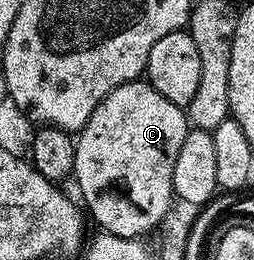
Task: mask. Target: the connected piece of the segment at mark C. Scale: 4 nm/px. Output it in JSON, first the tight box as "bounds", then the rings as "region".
{"bounds":[74,79,189,240],"region":[[[143,79],[126,82],[122,86],[110,90],[110,94],[106,94],[106,98],[102,98],[102,102],[96,107],[94,114],[90,114],[90,122],[86,122],[86,126],[81,128],[75,137],[74,181],[76,180],[81,194],[84,195],[82,204],[86,209],[87,215],[91,219],[93,216],[100,223],[99,227],[103,231],[109,232],[112,235],[120,235],[124,239],[134,240],[144,238],[147,232],[155,233],[159,229],[168,208],[171,207],[174,201],[172,194],[172,187],[174,186],[174,162],[178,162],[178,150],[182,150],[182,142],[186,138],[189,127],[185,109],[180,108],[174,102],[170,102],[170,98],[162,98],[162,94],[158,94],[158,90],[154,90],[154,86]]]}

